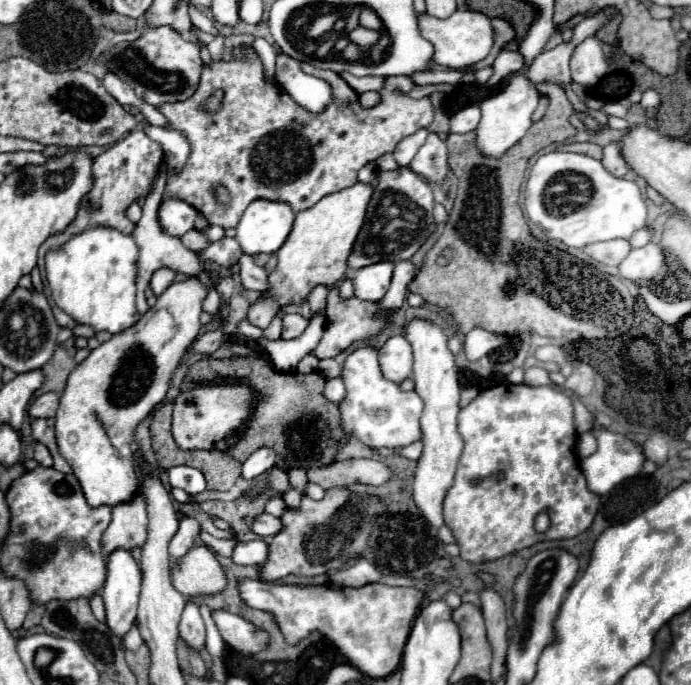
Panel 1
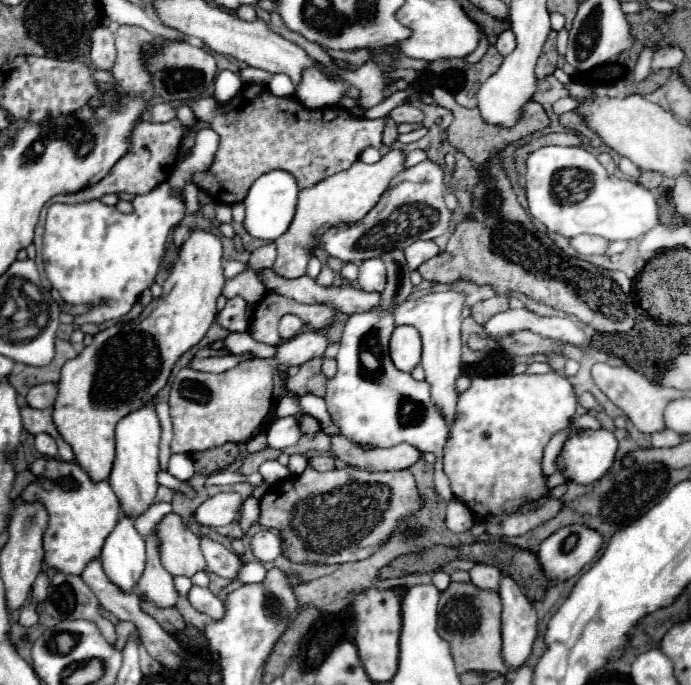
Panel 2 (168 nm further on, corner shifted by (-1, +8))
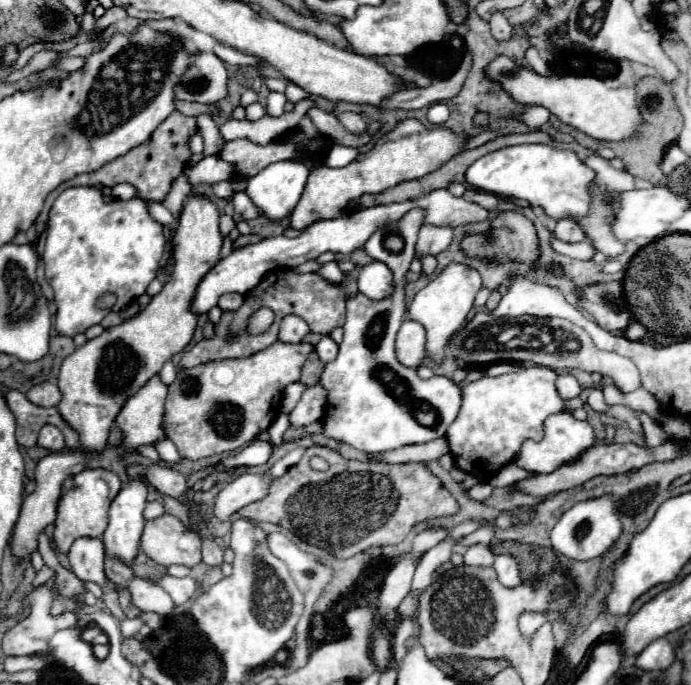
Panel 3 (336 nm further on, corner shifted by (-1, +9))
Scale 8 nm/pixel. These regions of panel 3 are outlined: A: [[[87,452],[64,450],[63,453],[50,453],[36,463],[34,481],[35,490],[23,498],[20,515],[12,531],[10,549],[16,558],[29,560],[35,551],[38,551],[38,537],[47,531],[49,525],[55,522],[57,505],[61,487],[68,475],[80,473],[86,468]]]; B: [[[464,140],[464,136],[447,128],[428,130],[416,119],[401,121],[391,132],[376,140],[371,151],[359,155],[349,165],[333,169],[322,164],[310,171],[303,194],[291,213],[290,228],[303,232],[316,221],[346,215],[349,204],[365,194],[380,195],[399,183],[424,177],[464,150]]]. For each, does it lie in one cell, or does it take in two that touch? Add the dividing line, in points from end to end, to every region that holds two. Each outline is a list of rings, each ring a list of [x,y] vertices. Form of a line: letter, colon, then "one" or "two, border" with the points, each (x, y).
A: one
B: one

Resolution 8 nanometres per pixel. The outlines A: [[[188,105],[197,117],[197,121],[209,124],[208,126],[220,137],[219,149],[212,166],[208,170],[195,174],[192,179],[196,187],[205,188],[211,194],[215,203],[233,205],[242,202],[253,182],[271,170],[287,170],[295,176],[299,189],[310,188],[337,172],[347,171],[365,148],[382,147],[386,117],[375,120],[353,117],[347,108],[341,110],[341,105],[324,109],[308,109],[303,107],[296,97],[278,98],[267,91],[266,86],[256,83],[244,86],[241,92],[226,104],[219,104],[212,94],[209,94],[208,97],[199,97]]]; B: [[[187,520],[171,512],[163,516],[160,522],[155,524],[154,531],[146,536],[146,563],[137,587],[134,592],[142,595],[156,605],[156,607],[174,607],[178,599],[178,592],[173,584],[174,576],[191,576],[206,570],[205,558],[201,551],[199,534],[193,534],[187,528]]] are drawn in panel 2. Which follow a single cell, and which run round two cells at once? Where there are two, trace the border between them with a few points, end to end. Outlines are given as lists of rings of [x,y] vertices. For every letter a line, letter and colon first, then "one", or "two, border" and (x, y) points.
A: one
B: two, border (154, 531), (158, 541), (160, 563), (173, 576)

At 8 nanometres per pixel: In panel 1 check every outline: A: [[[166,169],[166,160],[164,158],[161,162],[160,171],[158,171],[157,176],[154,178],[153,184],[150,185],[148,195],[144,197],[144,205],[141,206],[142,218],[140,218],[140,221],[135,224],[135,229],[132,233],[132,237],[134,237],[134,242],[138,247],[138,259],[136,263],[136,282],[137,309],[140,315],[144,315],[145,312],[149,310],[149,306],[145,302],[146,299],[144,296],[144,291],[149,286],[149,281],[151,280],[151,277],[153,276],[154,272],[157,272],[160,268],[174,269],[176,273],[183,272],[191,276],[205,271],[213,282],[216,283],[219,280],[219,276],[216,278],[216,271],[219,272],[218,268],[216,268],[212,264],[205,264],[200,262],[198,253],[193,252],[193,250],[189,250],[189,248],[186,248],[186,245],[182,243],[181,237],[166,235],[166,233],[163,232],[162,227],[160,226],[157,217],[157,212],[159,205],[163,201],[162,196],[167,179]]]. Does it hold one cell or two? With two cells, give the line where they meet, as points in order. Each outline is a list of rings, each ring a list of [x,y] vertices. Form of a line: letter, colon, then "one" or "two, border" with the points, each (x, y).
A: one

